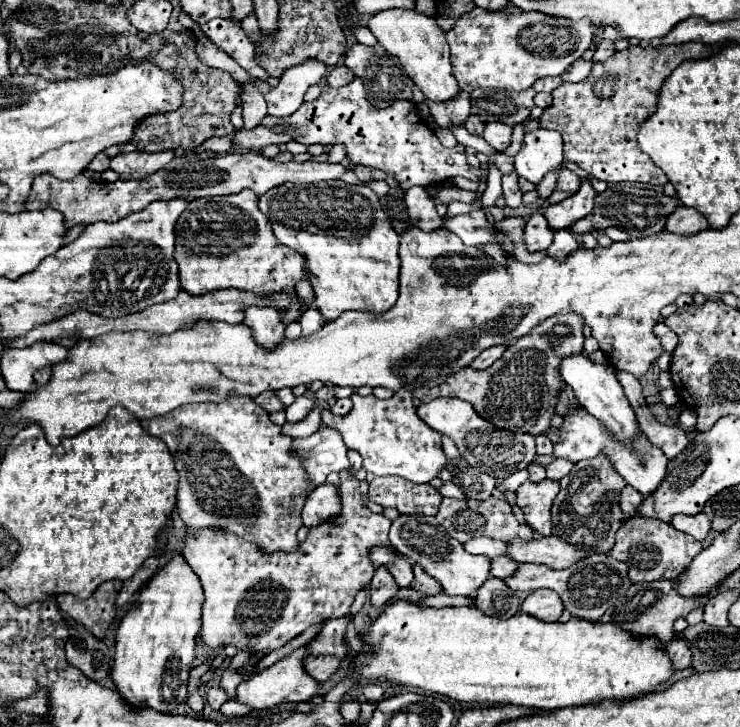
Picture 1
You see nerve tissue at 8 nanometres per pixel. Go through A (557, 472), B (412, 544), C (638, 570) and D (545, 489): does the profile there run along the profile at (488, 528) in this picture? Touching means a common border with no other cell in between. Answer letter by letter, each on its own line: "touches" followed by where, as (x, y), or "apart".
A: apart
B: touches (446, 531)
C: apart
D: touches (531, 527)

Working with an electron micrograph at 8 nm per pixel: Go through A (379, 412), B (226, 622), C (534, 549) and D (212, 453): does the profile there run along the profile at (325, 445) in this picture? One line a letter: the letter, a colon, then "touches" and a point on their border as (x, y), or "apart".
A: touches (338, 432)
B: touches (350, 475)
C: apart
D: touches (302, 464)

